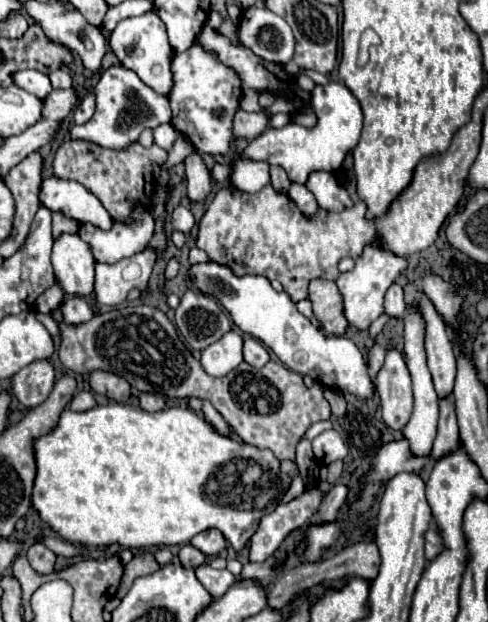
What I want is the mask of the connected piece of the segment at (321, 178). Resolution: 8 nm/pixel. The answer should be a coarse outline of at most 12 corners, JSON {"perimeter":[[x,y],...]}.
{"perimeter":[[313,173],[307,189],[321,209],[343,211],[353,199],[333,173]]}

